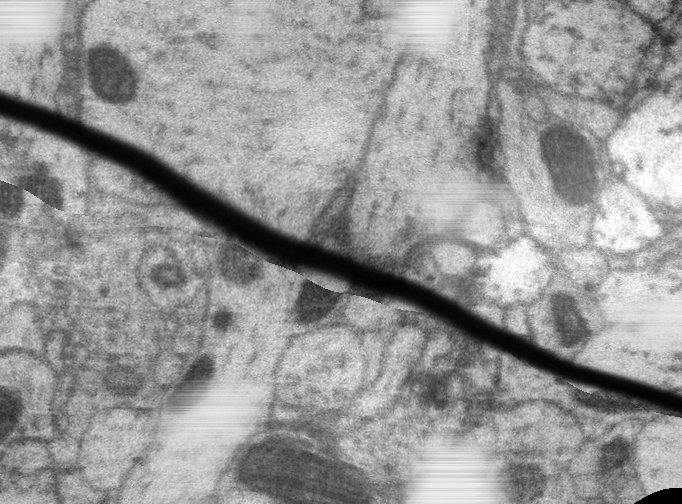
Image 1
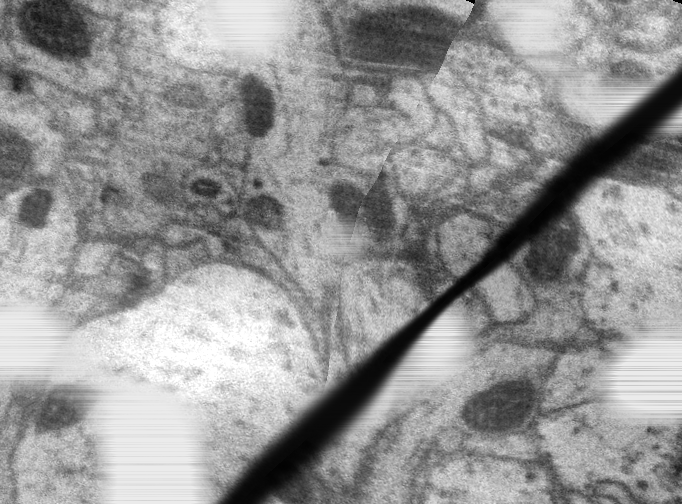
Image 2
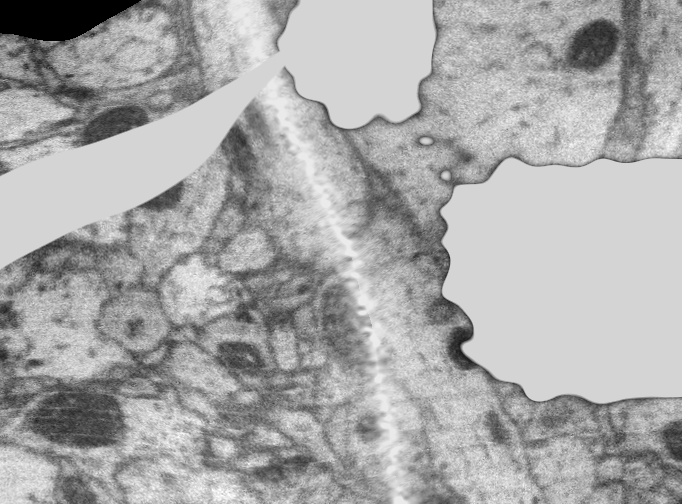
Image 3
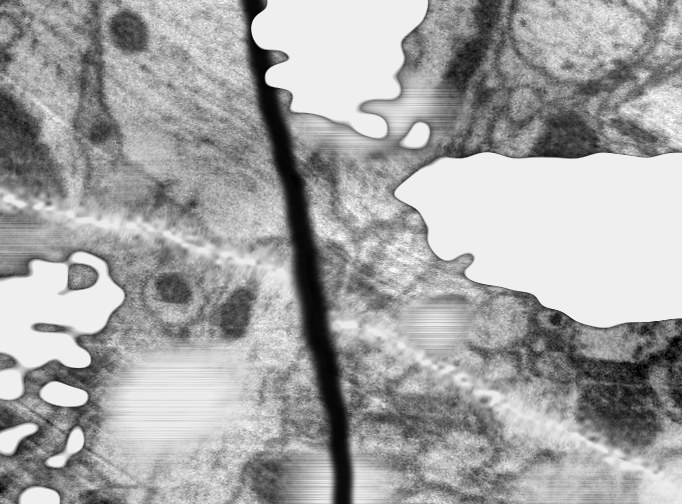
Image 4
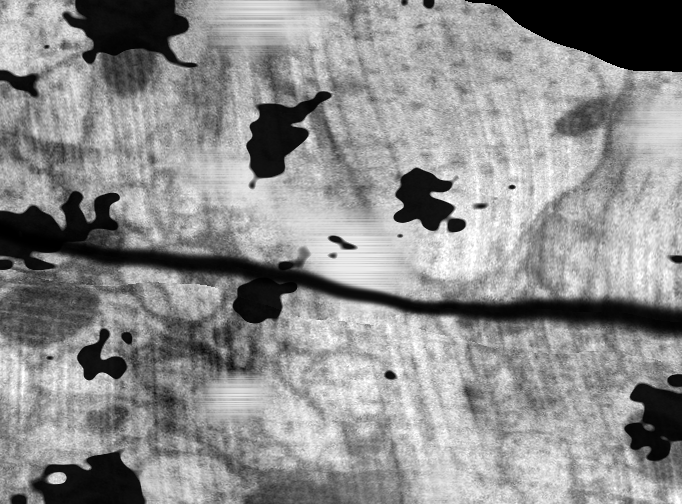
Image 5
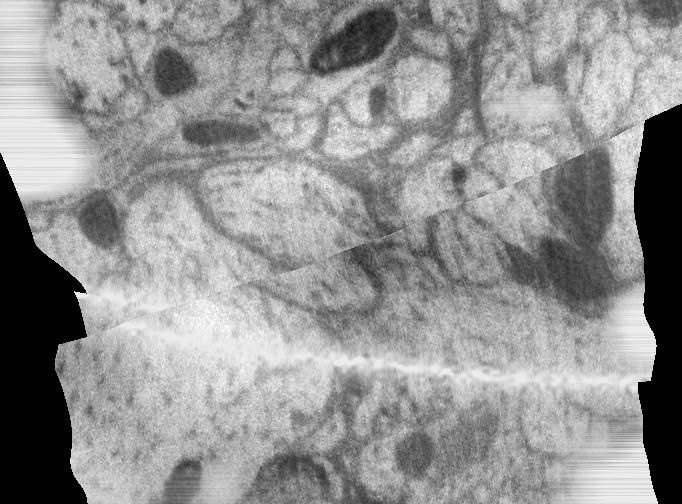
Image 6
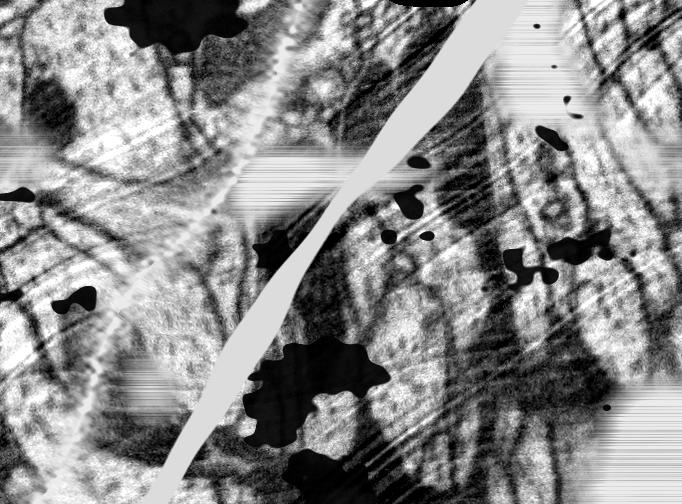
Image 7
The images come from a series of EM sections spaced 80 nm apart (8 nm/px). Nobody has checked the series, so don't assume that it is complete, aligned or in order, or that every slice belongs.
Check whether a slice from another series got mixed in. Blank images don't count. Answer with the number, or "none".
7

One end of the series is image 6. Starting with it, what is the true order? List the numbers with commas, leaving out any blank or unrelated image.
6, 5, 2, 1, 3, 4

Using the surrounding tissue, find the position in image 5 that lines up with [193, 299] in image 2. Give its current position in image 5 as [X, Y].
[497, 238]

